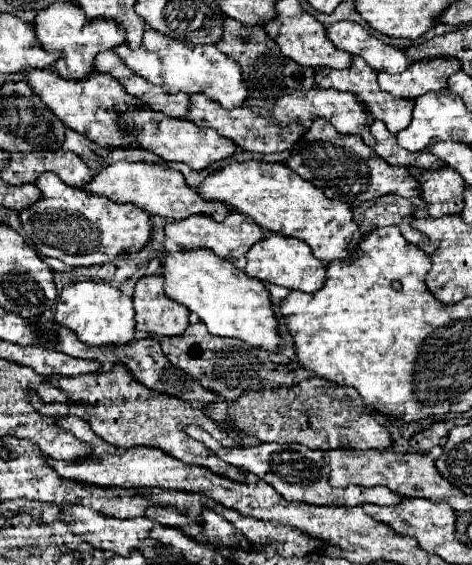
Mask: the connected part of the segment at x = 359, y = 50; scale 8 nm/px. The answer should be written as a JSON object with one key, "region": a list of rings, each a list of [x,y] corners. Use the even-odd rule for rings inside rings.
{"region":[[[340,20],[340,22],[332,24],[326,30],[326,34],[336,48],[362,56],[366,60],[366,64],[376,72],[384,70],[390,74],[398,74],[398,72],[404,72],[412,62],[410,58],[406,58],[406,54],[402,50],[398,50],[390,44],[384,44],[380,38],[372,36],[358,22]]]}

